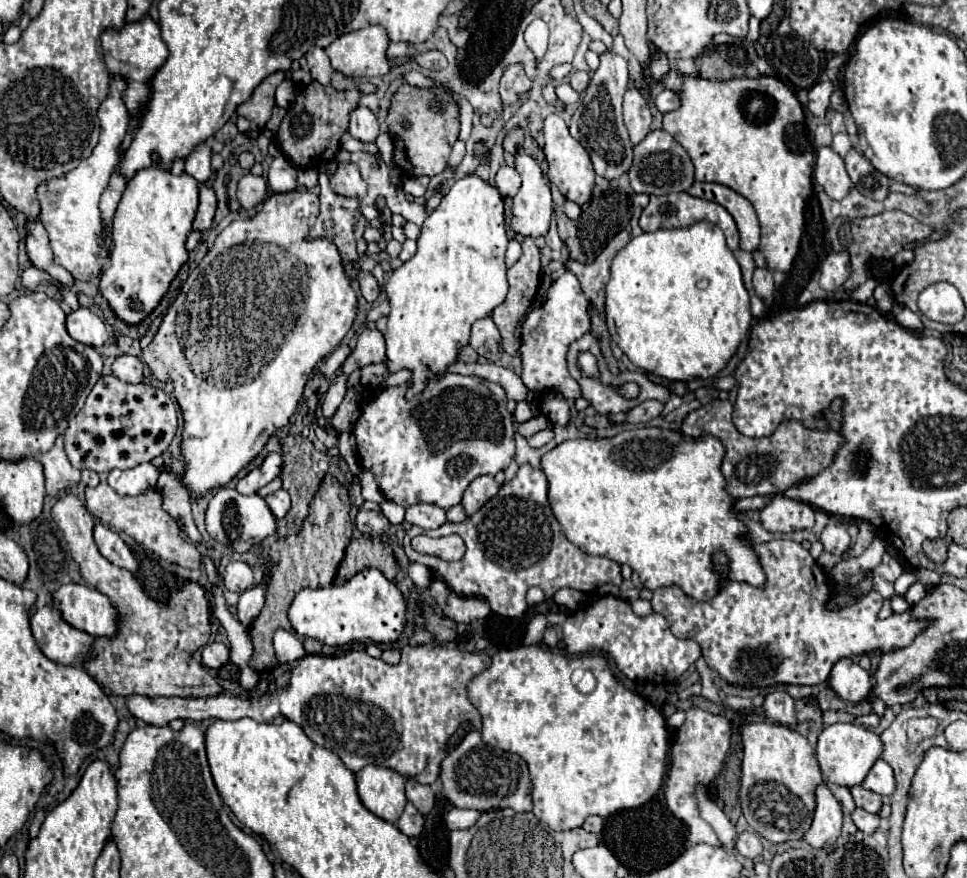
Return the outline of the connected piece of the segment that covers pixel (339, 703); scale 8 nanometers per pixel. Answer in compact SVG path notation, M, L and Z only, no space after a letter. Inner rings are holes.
M405 645L401 651L401 661L397 665L387 665L381 659L369 657L365 651L351 651L341 657L321 657L305 655L299 665L291 671L291 681L279 689L265 693L261 697L229 697L219 695L219 699L171 699L171 697L147 697L129 695L127 709L133 717L151 725L167 725L173 719L201 721L201 719L243 719L251 717L259 723L273 721L277 715L285 715L289 721L297 723L307 737L333 751L349 771L357 773L365 765L381 765L397 771L405 779L415 779L423 785L431 785L439 777L439 765L445 759L447 739L457 731L461 721L473 721L479 729L479 713L467 699L467 683L479 671L489 665L489 655L467 653L459 649L447 649L443 645Z

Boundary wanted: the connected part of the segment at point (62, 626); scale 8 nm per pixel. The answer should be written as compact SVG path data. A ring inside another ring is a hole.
M53 603L37 609L29 621L39 649L47 659L55 663L77 665L93 647L93 637L67 625Z

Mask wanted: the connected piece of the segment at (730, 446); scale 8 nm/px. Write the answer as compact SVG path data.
M713 401L711 405L707 403L685 417L681 433L689 437L711 435L723 441L723 445L727 447L727 455L723 459L723 475L727 479L727 493L733 499L783 493L789 487L817 477L835 461L837 451L845 443L845 439L835 431L809 431L799 421L781 423L779 429L769 437L751 439L735 429L735 425L731 423L731 413L733 405L729 401Z

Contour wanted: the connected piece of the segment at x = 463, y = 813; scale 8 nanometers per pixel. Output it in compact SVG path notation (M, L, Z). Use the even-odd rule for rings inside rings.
M449 809L445 815L443 815L443 821L447 825L447 829L455 831L455 829L469 829L475 825L477 817L481 813L479 811L471 811L471 809Z

